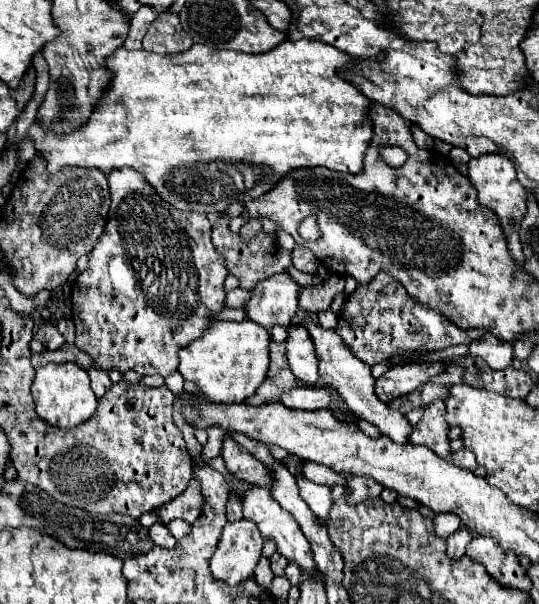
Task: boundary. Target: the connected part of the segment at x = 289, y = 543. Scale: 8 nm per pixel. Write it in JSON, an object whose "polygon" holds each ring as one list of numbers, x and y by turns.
{"polygon":[[254,487,254,489,248,489,248,491,240,493,240,495,244,497,244,517,250,519,250,521,254,521,266,539,276,541,278,553,284,555,288,561,290,561,290,559,296,559,302,571,316,573,316,565,314,565,314,559,312,559,312,551,310,551,308,539,306,539,304,533,300,531,296,519,294,519,288,511,284,511,284,509,268,495,268,489,266,489,266,487]]}

